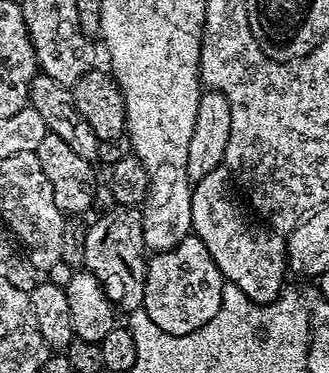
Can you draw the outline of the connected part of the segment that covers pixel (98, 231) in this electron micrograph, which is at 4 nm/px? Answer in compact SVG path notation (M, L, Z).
M116 204L113 209L100 214L96 218L97 222L90 224L85 230L87 247L84 268L95 275L114 306L121 308L122 305L125 311L142 308L144 299L147 250L141 215L140 208Z

